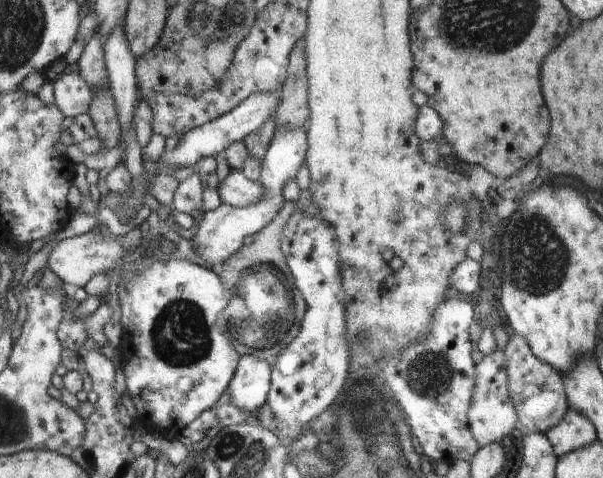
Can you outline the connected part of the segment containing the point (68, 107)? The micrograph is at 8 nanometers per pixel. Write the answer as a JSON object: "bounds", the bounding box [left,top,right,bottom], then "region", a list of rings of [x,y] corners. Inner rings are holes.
{"bounds":[54,72,92,117],"region":[[[77,72],[65,73],[54,81],[54,101],[63,117],[77,117],[91,107],[92,91]]]}

